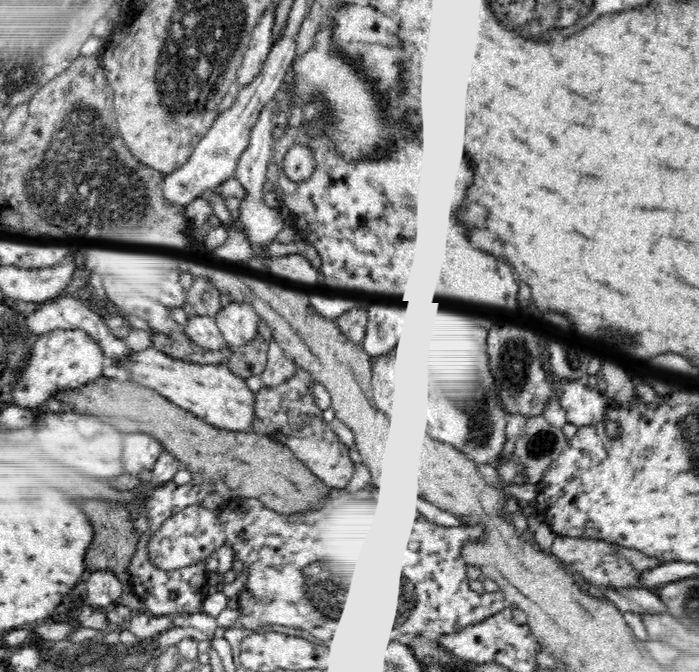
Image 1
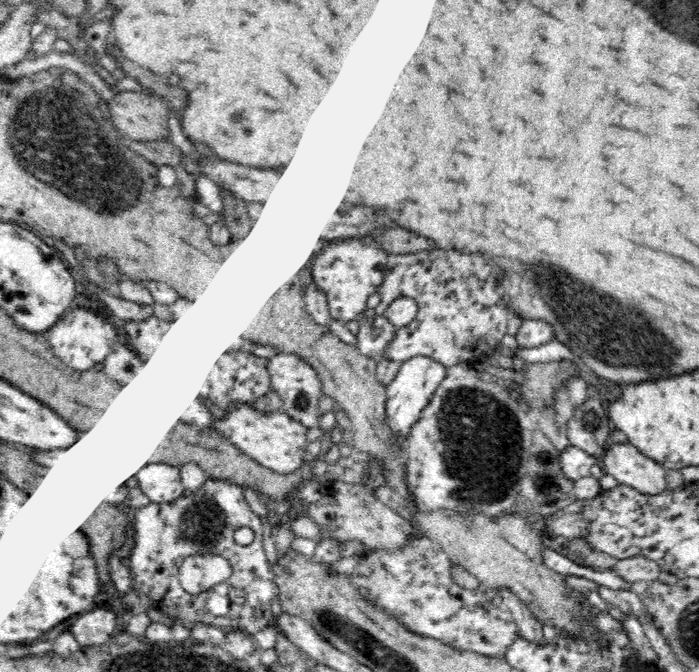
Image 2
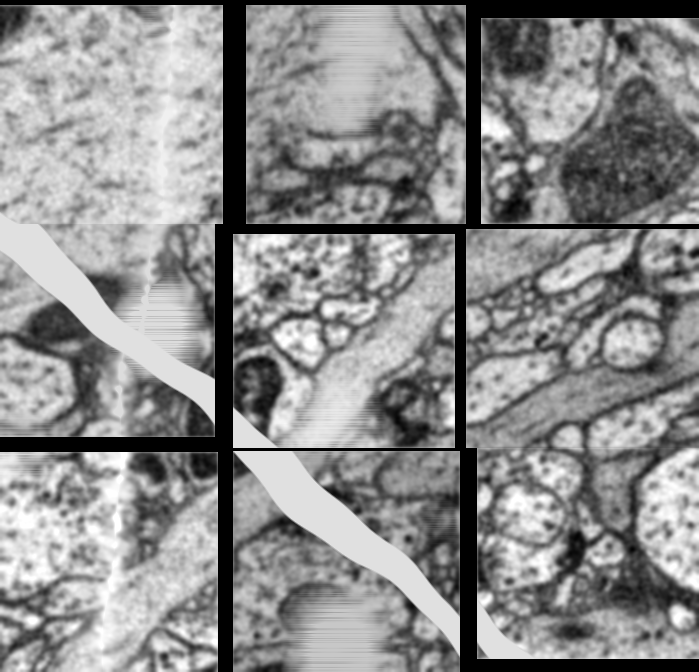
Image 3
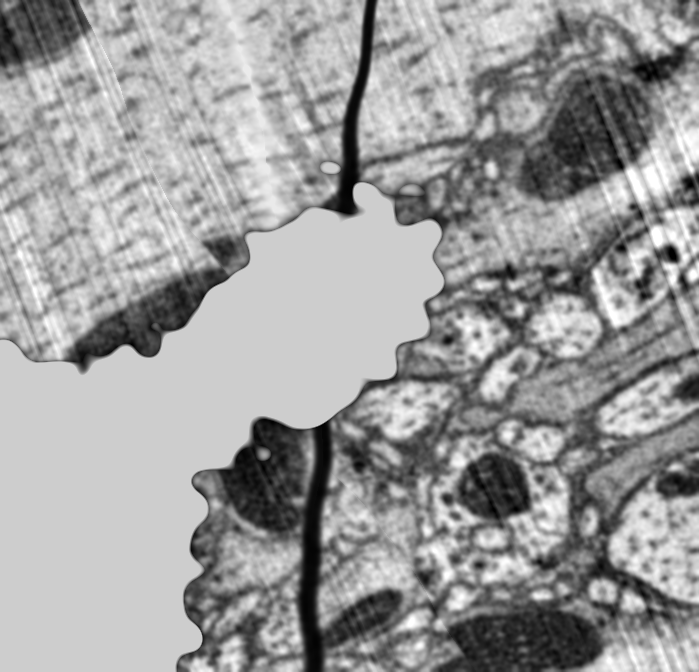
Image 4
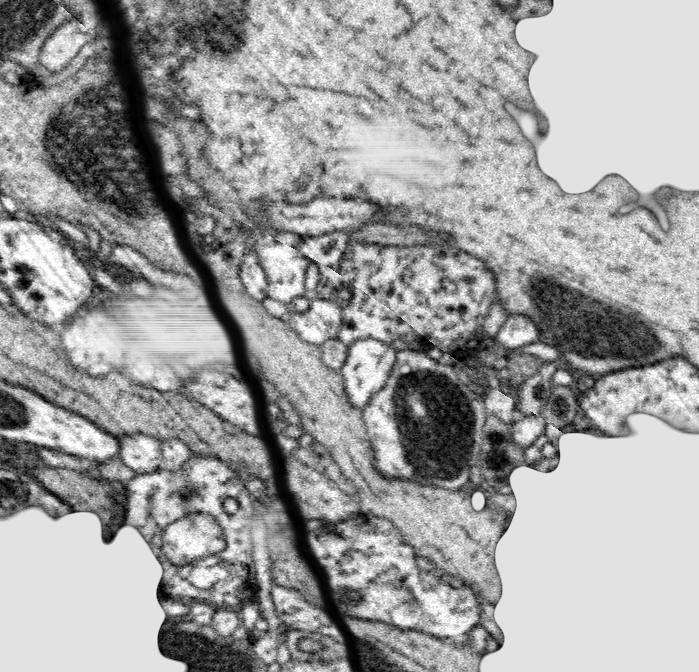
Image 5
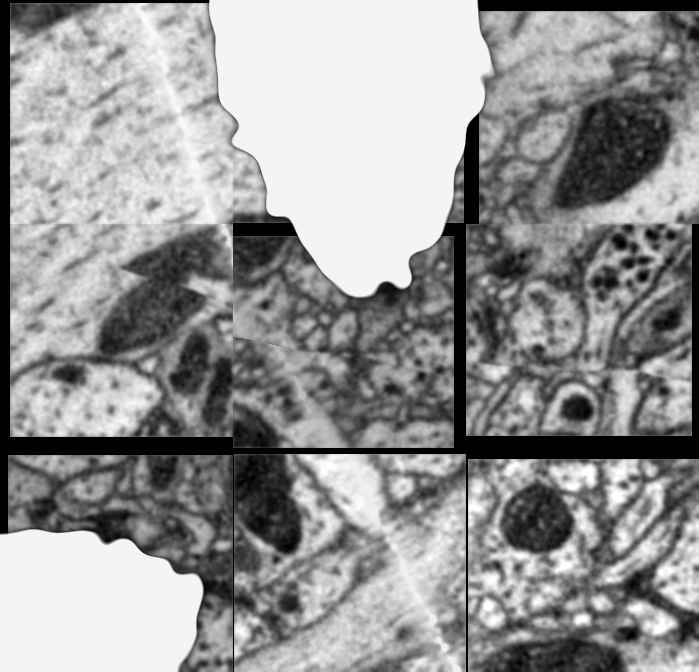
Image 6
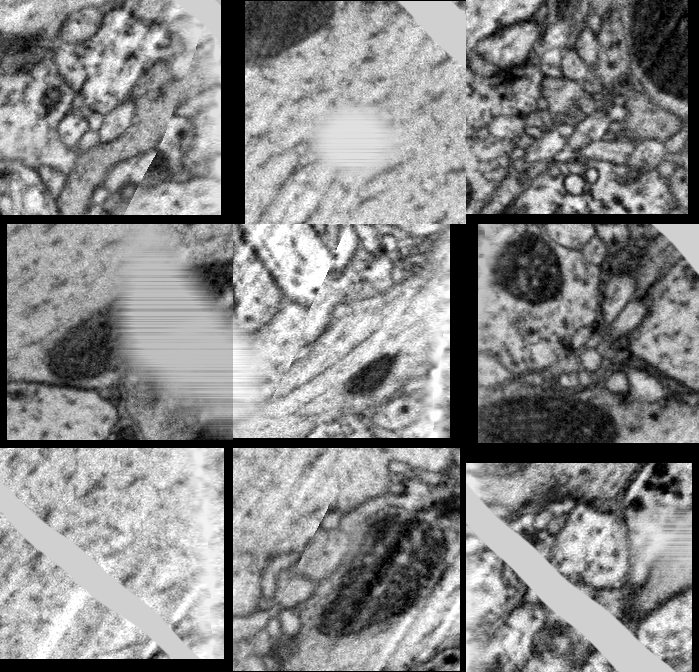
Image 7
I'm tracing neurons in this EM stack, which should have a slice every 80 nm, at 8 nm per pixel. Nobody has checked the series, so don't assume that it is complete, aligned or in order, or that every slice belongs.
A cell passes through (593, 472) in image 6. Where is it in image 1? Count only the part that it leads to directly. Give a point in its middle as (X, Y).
(139, 452)

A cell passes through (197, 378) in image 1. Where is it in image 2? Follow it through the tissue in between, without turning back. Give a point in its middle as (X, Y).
(272, 440)

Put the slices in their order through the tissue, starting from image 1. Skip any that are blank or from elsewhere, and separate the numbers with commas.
1, 3, 5, 2, 4, 7, 6

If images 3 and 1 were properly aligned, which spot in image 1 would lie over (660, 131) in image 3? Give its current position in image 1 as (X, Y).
(58, 162)

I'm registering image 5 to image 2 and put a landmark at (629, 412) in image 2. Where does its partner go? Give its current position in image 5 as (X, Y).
(599, 402)

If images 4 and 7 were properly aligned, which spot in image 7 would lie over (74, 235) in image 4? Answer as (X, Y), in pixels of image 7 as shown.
(37, 246)

